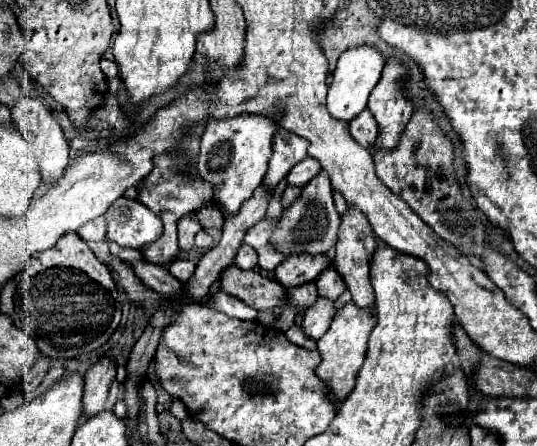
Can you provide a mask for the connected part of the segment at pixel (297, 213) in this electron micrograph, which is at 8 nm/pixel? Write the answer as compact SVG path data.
M322 171L316 179L304 185L302 197L284 213L276 231L272 233L272 243L286 255L294 253L326 253L336 243L336 231L340 227L340 215L334 209L332 185Z

